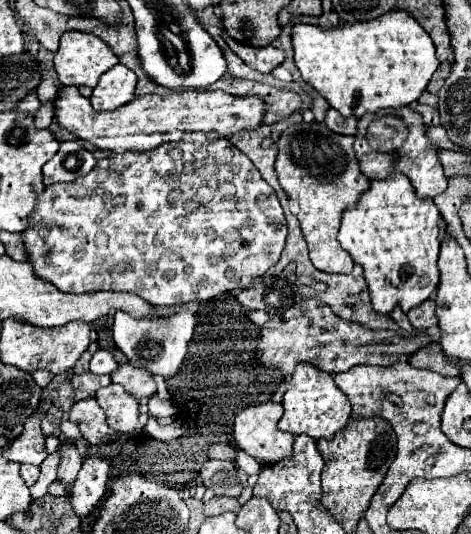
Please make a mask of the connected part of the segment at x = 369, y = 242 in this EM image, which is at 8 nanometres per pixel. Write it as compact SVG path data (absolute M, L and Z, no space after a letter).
M404 174L370 182L370 190L362 194L362 200L344 212L338 240L352 260L364 268L372 310L378 314L388 316L396 306L408 312L426 302L440 284L440 270L436 266L440 212L432 200L416 198Z

